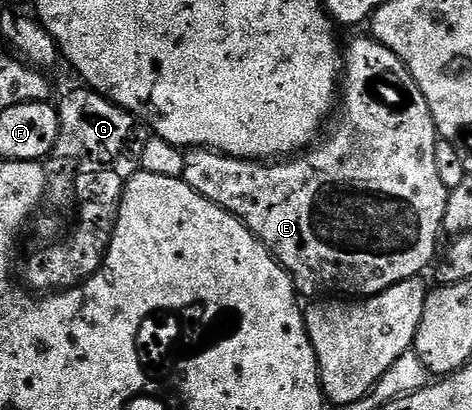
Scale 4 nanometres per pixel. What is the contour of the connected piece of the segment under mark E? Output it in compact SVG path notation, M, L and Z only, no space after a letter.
M365 34L361 40L352 40L348 44L348 49L346 47L343 49L342 103L338 108L338 116L339 112L340 125L333 130L329 140L322 141L323 139L321 139L319 143L309 147L303 154L297 155L295 158L285 159L283 162L239 160L237 156L225 156L222 152L206 148L193 148L184 152L182 179L186 182L186 186L190 186L190 190L202 194L202 198L214 202L214 206L224 208L231 216L239 216L246 227L269 248L272 257L287 270L289 276L292 277L293 284L296 285L297 293L301 297L324 298L332 293L343 294L348 298L377 296L378 293L385 292L387 288L398 282L406 282L410 278L420 276L423 273L423 268L428 263L431 265L438 256L436 239L442 236L446 202L450 190L446 186L442 186L442 178L438 178L438 166L435 165L434 146L438 139L436 123L430 114L430 106L426 102L422 90L414 82L410 70L401 62L398 54L394 54L394 50L390 50L371 35Z

